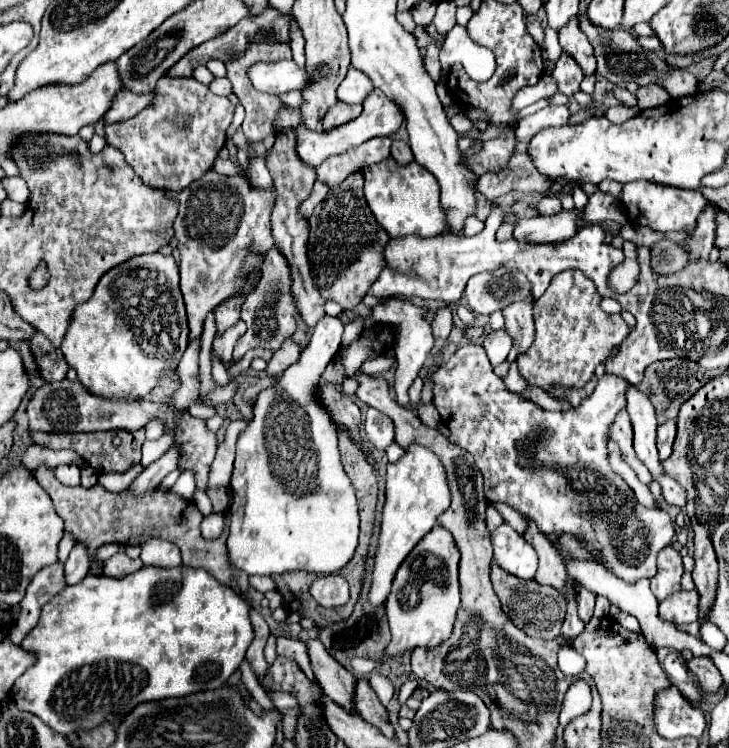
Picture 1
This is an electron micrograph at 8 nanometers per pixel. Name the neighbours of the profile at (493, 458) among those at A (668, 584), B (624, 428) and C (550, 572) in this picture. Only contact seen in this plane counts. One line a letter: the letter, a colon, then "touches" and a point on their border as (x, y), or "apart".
A: touches (656, 560)
B: touches (613, 424)
C: touches (540, 529)

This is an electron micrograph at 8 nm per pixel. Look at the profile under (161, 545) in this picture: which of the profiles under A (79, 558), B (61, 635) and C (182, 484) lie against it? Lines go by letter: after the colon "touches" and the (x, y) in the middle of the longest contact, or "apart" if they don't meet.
A: apart
B: touches (162, 567)
C: apart

